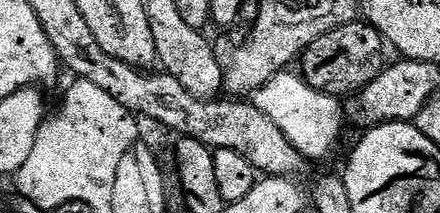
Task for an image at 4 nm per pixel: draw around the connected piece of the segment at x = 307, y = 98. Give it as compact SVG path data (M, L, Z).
M286 69L280 75L271 77L252 96L251 101L275 125L279 125L279 129L283 129L283 137L287 137L287 141L291 141L291 145L295 145L297 152L307 161L323 159L332 153L341 135L342 104L332 95L311 89L300 74L293 72L292 75L291 72Z

